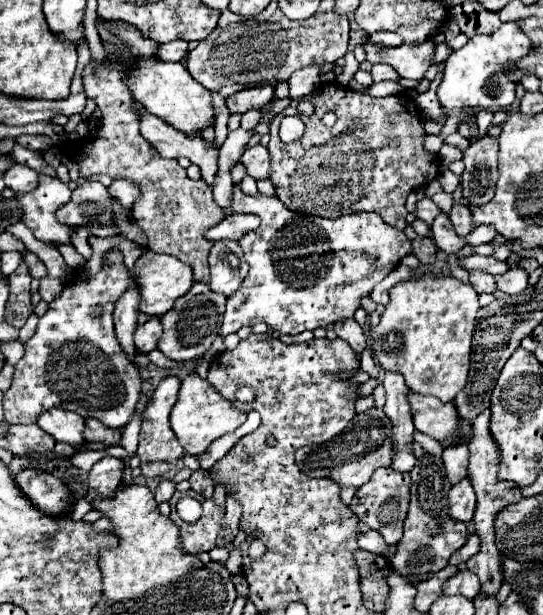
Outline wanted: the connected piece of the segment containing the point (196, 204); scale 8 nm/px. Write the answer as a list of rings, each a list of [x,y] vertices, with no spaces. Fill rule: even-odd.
[[[102,18],[100,24],[122,40],[122,46],[118,50],[104,56],[104,64],[94,66],[94,62],[90,60],[82,72],[84,94],[94,100],[98,104],[98,110],[102,112],[100,128],[92,140],[84,138],[78,142],[66,142],[64,152],[78,162],[82,178],[108,174],[110,178],[130,178],[138,182],[142,194],[132,208],[132,216],[148,236],[148,248],[152,252],[170,254],[186,264],[192,264],[194,282],[208,282],[208,254],[214,244],[206,240],[204,232],[224,218],[224,210],[214,202],[212,186],[208,186],[202,178],[190,180],[186,176],[186,170],[176,160],[162,158],[156,148],[152,148],[152,144],[148,144],[144,136],[140,136],[140,116],[136,112],[136,100],[128,88],[128,74],[136,66],[136,60],[158,58],[158,44],[156,40],[148,40],[144,32],[128,24],[112,24],[104,22]]]

